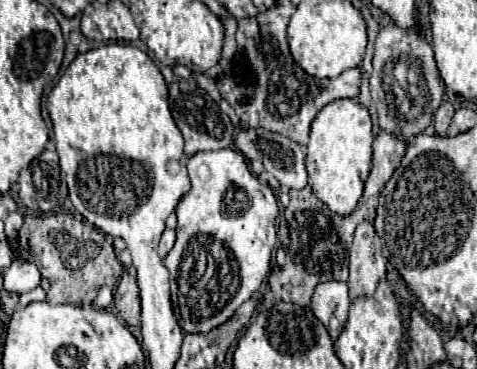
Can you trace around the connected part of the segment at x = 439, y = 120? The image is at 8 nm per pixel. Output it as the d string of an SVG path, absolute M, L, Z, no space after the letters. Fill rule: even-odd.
M446 100L446 102L440 104L440 108L438 108L436 116L434 116L434 128L436 128L436 134L440 134L440 136L446 134L446 128L448 128L452 116L454 116L454 110L456 110L456 108L454 108L454 104L452 104L450 100Z

